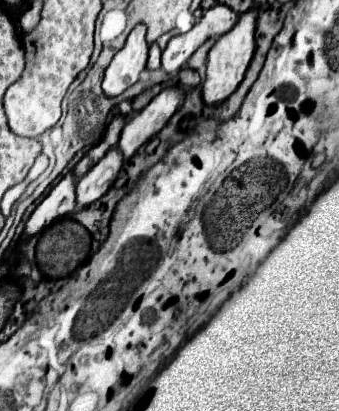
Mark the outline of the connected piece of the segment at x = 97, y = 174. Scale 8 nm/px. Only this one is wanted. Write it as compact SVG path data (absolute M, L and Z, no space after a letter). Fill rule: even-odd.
M114 146L92 170L88 170L88 174L84 174L84 178L80 178L76 188L80 208L96 202L100 196L106 194L106 190L114 184L118 170L122 168L122 160L124 158L120 154L120 148Z

